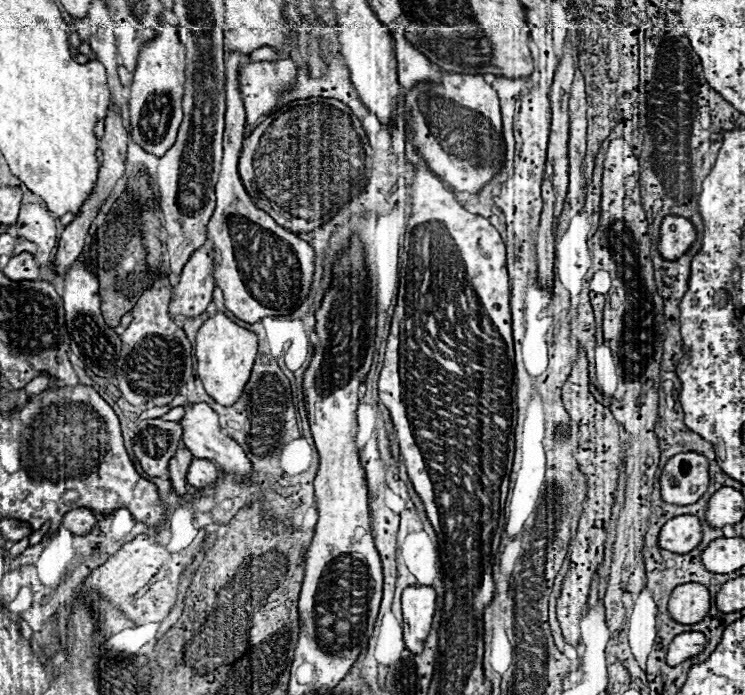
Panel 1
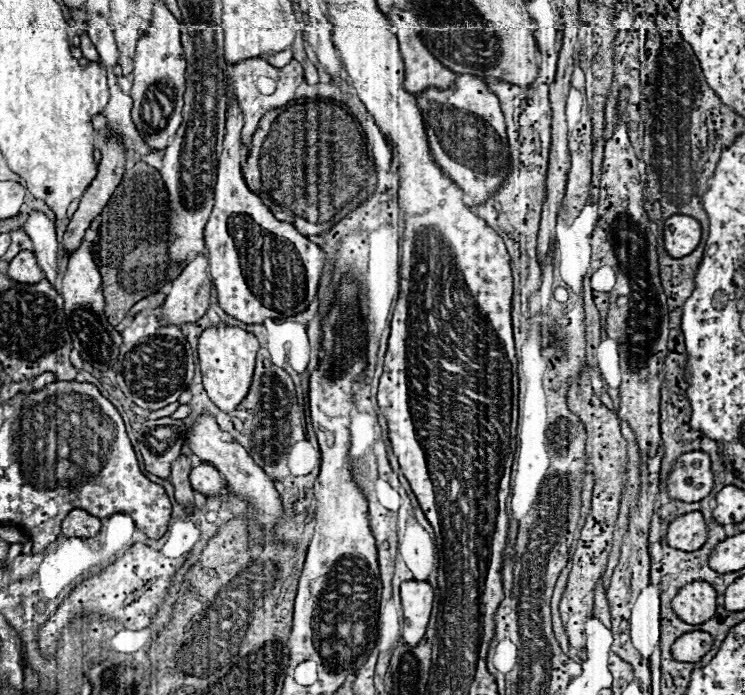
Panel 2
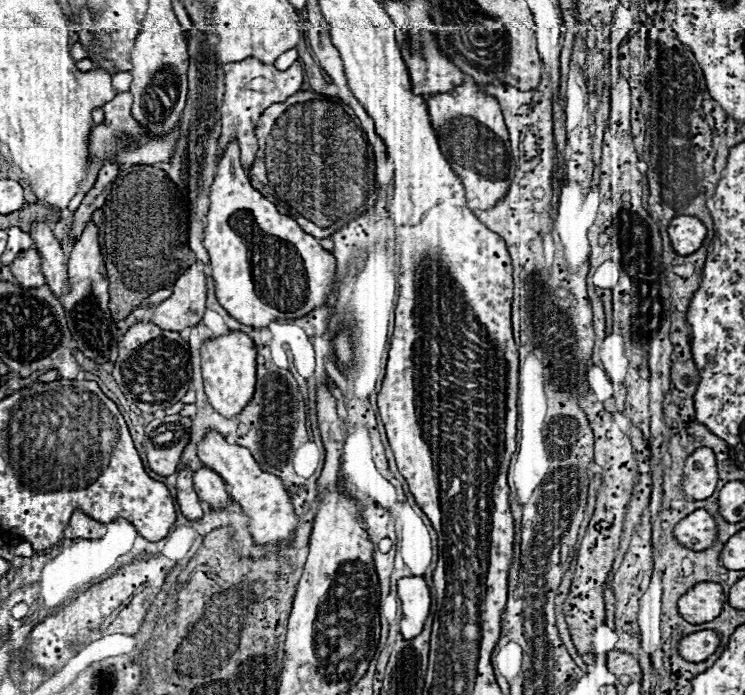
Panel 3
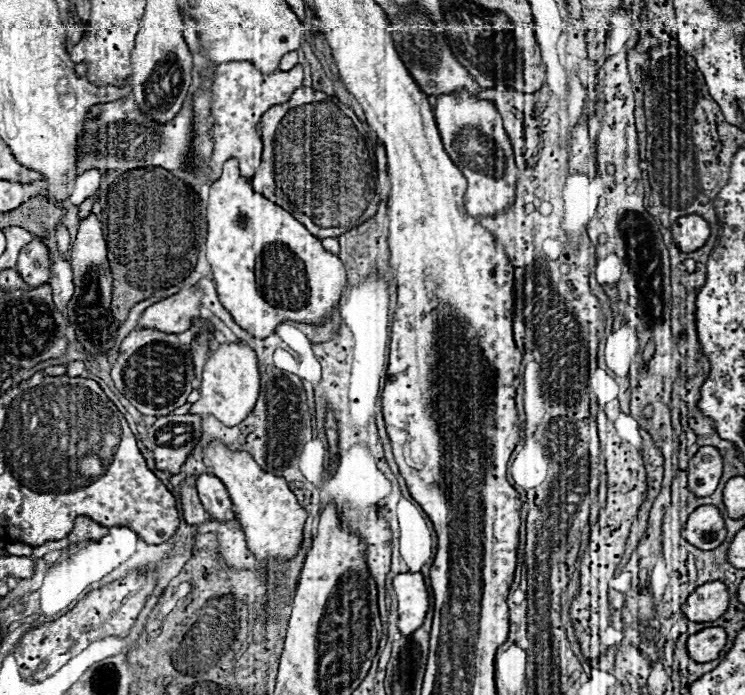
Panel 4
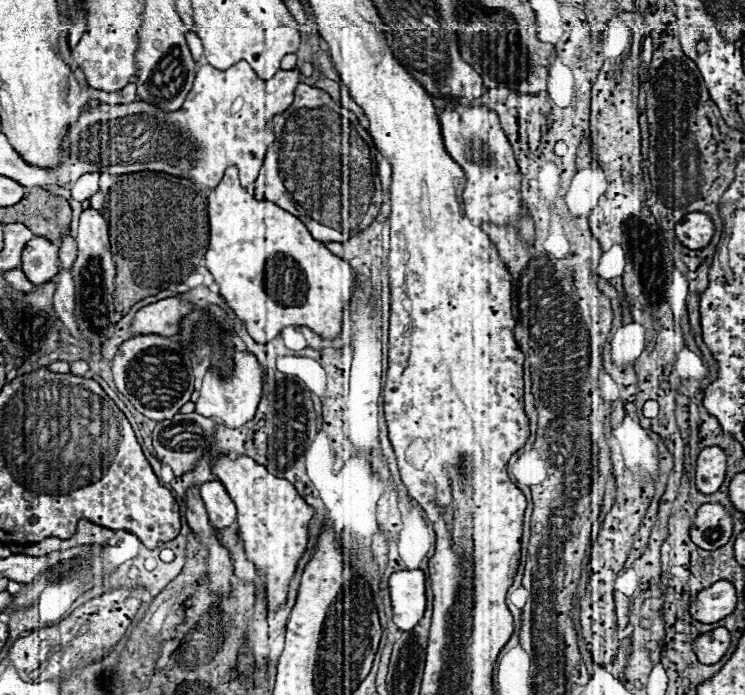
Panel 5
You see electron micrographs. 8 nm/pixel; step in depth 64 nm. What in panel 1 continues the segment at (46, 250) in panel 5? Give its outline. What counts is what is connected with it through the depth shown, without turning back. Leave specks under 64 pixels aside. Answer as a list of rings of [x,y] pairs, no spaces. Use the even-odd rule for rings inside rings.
[[[22,252],[18,256],[12,256],[2,272],[10,280],[36,280],[38,278],[38,264],[34,262],[32,254]]]

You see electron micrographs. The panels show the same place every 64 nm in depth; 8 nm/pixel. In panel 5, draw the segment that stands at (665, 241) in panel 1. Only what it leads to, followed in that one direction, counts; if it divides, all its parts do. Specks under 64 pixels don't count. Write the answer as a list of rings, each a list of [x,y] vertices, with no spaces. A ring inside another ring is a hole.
[[[692,212],[676,224],[678,240],[682,242],[682,246],[690,250],[700,250],[708,246],[708,242],[712,240],[712,234],[714,234],[714,224],[702,212]]]

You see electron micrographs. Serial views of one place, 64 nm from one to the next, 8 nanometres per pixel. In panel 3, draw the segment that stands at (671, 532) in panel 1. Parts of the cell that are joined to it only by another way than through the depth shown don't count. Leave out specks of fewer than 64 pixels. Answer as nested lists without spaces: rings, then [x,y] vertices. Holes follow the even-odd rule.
[[[696,510],[674,526],[674,538],[690,550],[704,550],[716,542],[716,522],[706,510]]]

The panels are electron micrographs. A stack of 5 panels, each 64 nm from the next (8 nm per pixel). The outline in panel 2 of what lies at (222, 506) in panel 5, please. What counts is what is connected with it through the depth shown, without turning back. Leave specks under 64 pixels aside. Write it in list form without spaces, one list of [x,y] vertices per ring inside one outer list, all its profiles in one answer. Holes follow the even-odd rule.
[[[200,462],[198,466],[194,466],[190,470],[190,484],[194,490],[202,492],[204,496],[212,496],[212,494],[218,494],[222,490],[224,480],[212,464]]]

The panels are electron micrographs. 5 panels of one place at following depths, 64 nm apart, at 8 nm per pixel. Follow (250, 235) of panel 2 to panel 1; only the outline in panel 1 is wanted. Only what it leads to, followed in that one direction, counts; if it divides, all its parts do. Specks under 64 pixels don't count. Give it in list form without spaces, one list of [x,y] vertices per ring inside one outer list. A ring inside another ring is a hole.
[[[224,52],[224,64],[226,64],[226,132],[224,132],[224,160],[220,178],[216,184],[216,210],[208,224],[208,246],[216,248],[222,254],[220,266],[214,272],[218,288],[224,292],[224,304],[226,308],[238,316],[244,322],[260,322],[264,316],[284,316],[292,314],[300,302],[310,292],[312,274],[314,274],[314,250],[308,246],[308,242],[300,240],[298,234],[288,232],[280,228],[266,212],[260,212],[260,208],[254,206],[248,192],[244,190],[240,176],[238,176],[238,158],[242,152],[242,140],[244,140],[244,126],[246,126],[246,112],[244,102],[240,96],[240,68],[248,64],[248,56],[240,52]]]

